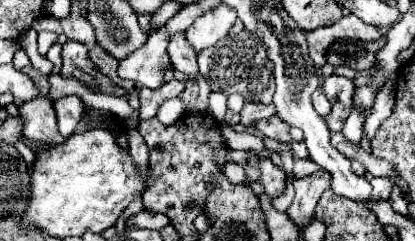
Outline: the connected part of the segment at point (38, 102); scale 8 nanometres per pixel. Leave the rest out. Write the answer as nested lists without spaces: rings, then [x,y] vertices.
[[[36,97],[18,105],[18,115],[24,125],[24,137],[38,141],[44,147],[64,143],[64,137],[56,127],[56,113],[52,101],[46,97]]]

